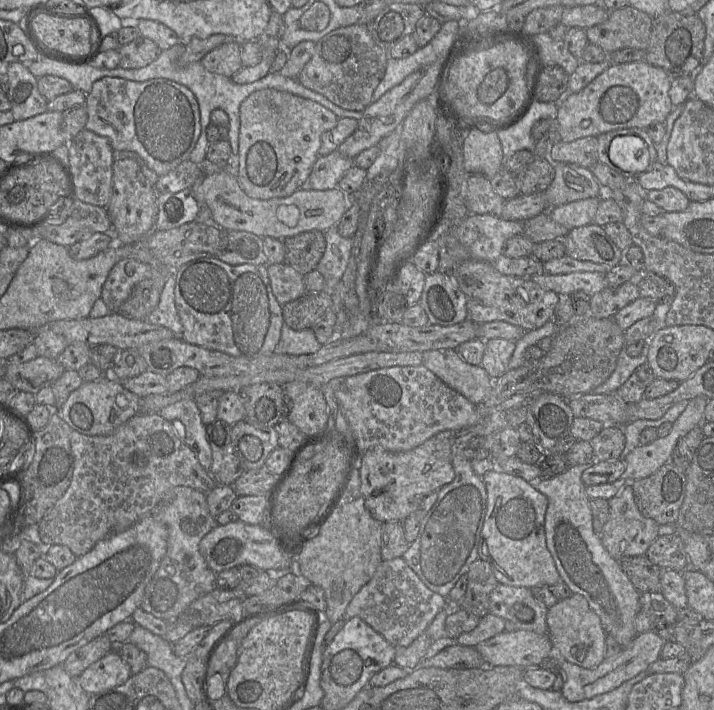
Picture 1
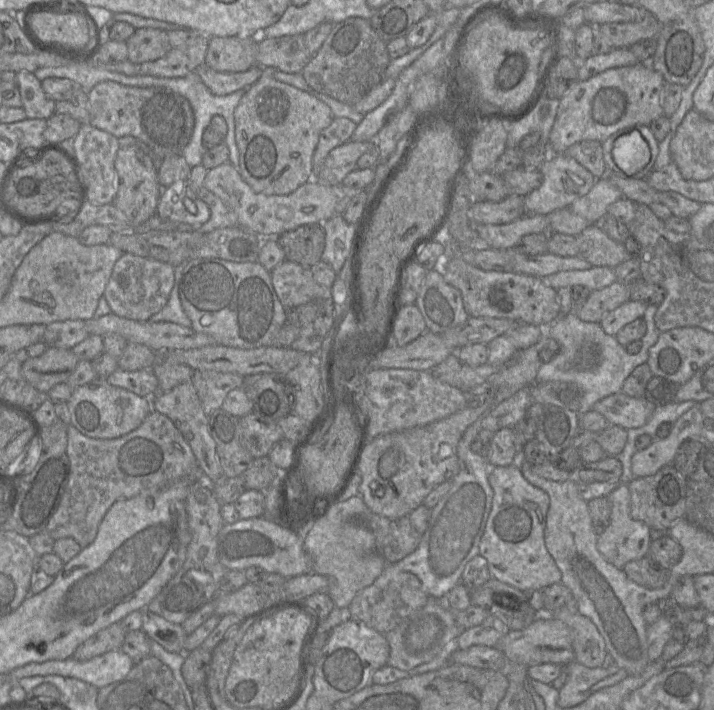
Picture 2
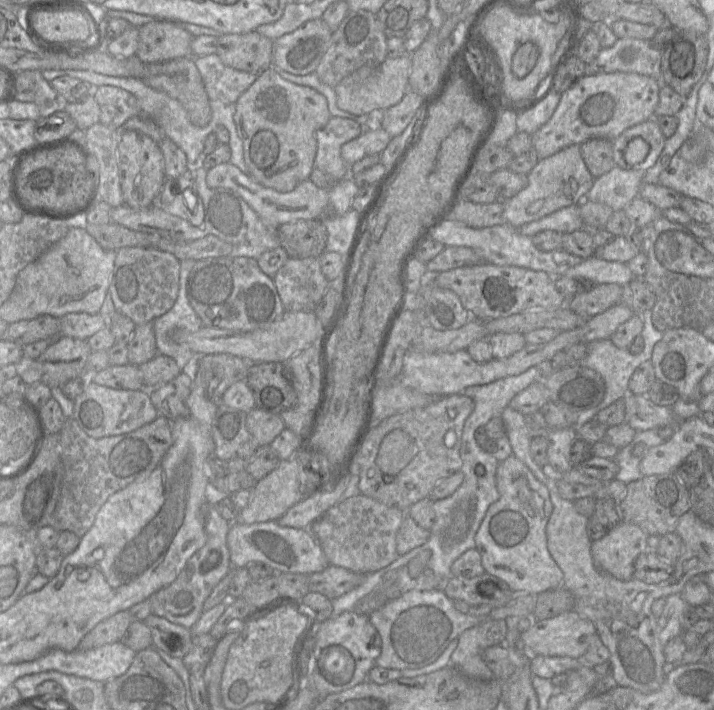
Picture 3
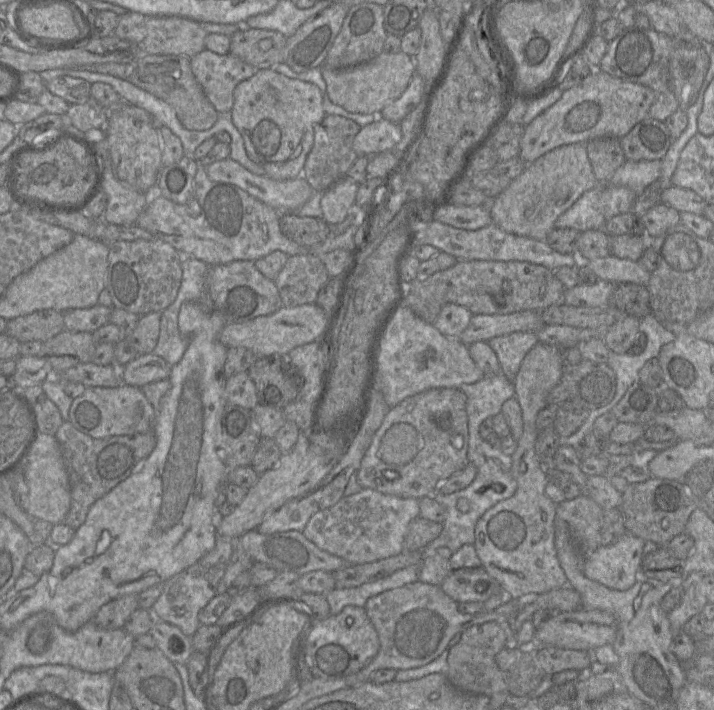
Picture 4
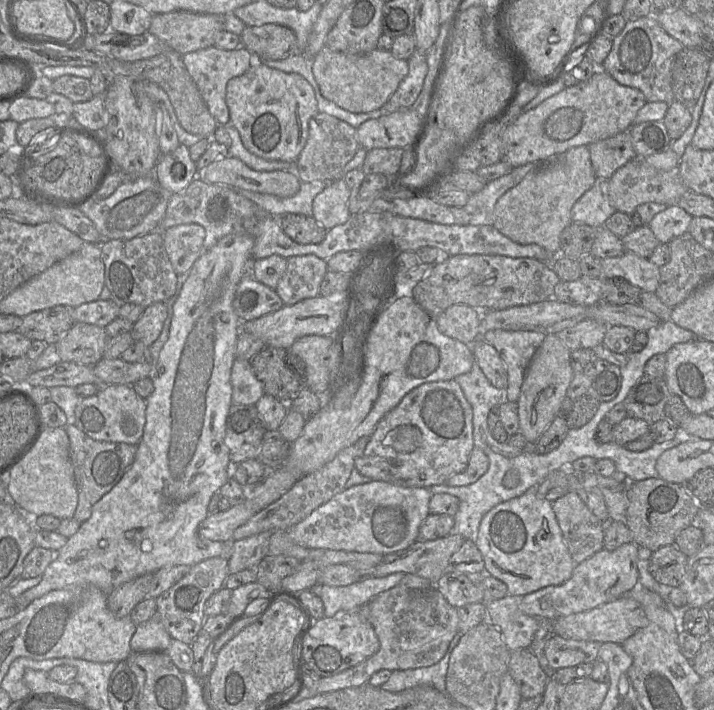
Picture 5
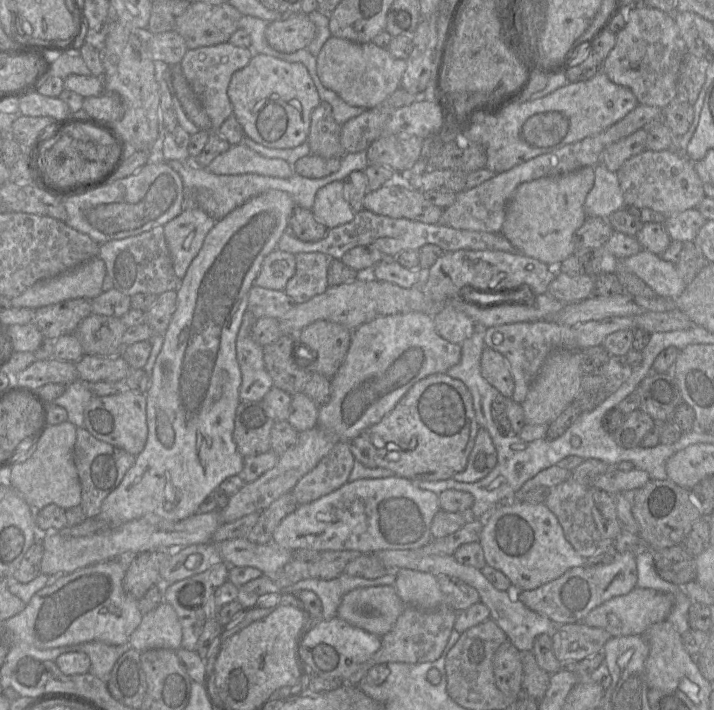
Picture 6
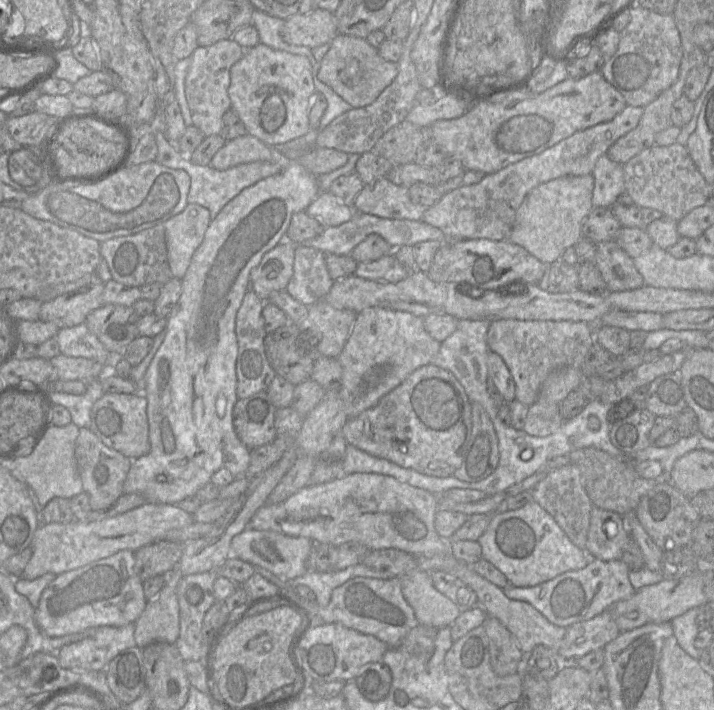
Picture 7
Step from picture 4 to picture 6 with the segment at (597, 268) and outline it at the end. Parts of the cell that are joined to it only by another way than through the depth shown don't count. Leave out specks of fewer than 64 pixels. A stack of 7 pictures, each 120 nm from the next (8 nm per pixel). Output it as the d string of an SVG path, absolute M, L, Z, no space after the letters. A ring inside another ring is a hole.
M647 250L619 260L620 267L644 281L657 296L675 300L687 287L675 264Z

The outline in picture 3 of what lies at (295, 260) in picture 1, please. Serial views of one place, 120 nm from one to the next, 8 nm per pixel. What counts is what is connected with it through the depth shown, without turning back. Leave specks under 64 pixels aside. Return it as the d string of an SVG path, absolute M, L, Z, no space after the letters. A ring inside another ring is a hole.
M319 219L296 220L273 229L279 246L291 258L319 258L325 251L328 232Z

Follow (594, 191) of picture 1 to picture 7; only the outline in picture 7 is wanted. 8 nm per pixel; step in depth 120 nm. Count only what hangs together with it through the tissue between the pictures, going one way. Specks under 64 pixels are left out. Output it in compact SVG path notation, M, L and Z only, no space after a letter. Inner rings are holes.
M592 173L583 176L563 176L540 184L525 197L517 209L509 241L523 247L546 265L559 261L564 251L574 246L582 237L582 225L593 209L593 190Z

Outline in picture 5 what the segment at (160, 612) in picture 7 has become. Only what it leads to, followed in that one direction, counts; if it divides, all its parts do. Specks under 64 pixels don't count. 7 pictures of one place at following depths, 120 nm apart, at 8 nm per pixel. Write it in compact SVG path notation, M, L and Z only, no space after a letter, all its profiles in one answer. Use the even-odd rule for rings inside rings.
M155 616L137 625L130 646L132 652L165 651L170 645L172 637L163 624Z

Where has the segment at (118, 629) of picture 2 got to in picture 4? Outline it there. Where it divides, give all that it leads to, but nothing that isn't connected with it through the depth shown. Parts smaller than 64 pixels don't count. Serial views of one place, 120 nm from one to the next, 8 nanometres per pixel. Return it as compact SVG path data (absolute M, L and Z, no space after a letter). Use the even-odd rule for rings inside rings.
M124 595L104 604L94 616L94 623L107 630L123 628L127 618L138 608L138 595Z

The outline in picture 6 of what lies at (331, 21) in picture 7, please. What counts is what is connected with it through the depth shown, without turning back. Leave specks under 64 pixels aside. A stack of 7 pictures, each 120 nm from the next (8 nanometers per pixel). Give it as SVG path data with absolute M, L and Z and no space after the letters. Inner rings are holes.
M299 12L270 22L265 30L268 44L276 51L293 53L307 48L315 37L316 27L308 15Z

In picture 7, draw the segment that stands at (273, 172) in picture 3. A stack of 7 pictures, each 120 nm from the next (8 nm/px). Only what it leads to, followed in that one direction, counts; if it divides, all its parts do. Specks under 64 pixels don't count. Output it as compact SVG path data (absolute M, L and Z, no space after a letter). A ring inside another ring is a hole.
M258 43L245 50L243 57L231 67L228 89L231 108L243 121L248 134L270 147L283 145L312 130L309 109L315 93L312 65L303 55Z

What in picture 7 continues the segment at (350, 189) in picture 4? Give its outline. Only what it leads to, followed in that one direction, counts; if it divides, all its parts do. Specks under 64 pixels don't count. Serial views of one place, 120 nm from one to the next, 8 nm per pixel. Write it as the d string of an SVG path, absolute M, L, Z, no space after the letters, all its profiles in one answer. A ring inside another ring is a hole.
M321 191L307 207L306 212L326 227L337 227L350 221L355 210L329 191Z

